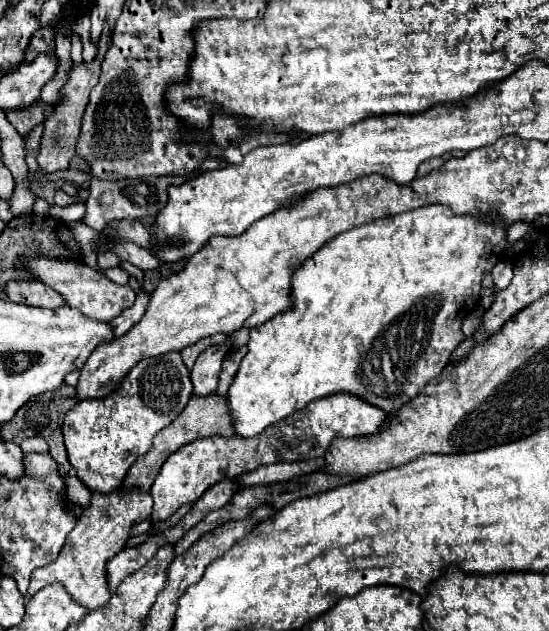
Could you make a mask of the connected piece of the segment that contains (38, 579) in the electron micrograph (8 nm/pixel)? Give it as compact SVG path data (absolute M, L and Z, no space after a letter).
M120 489L120 491L108 493L108 495L94 493L90 507L86 507L82 511L76 527L68 535L68 541L66 541L64 549L60 551L60 557L56 561L52 561L50 565L34 571L30 587L28 587L28 597L38 593L42 587L58 581L68 589L68 593L80 605L84 605L88 609L98 609L100 605L108 603L108 599L112 595L108 593L108 583L104 581L106 563L120 549L126 547L132 527L140 521L150 519L150 513L152 513L152 497L150 497L150 493L146 493L142 489Z

